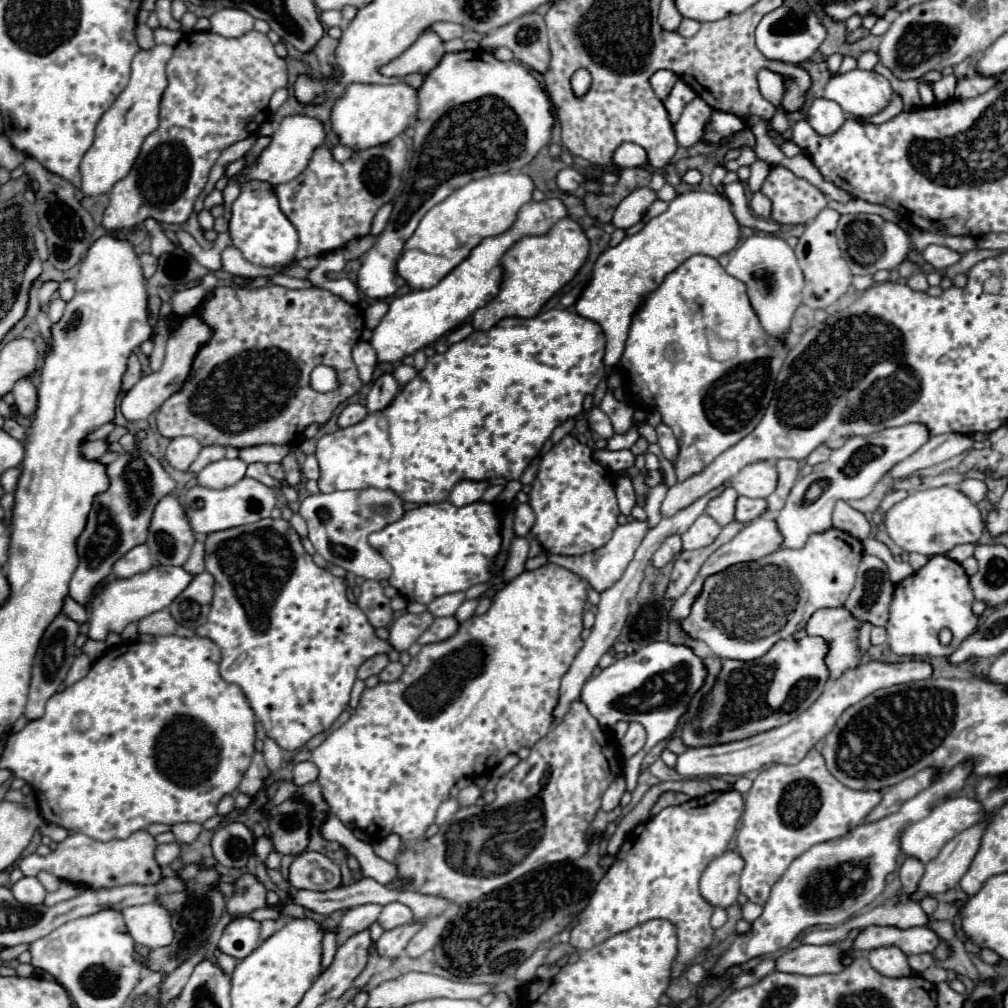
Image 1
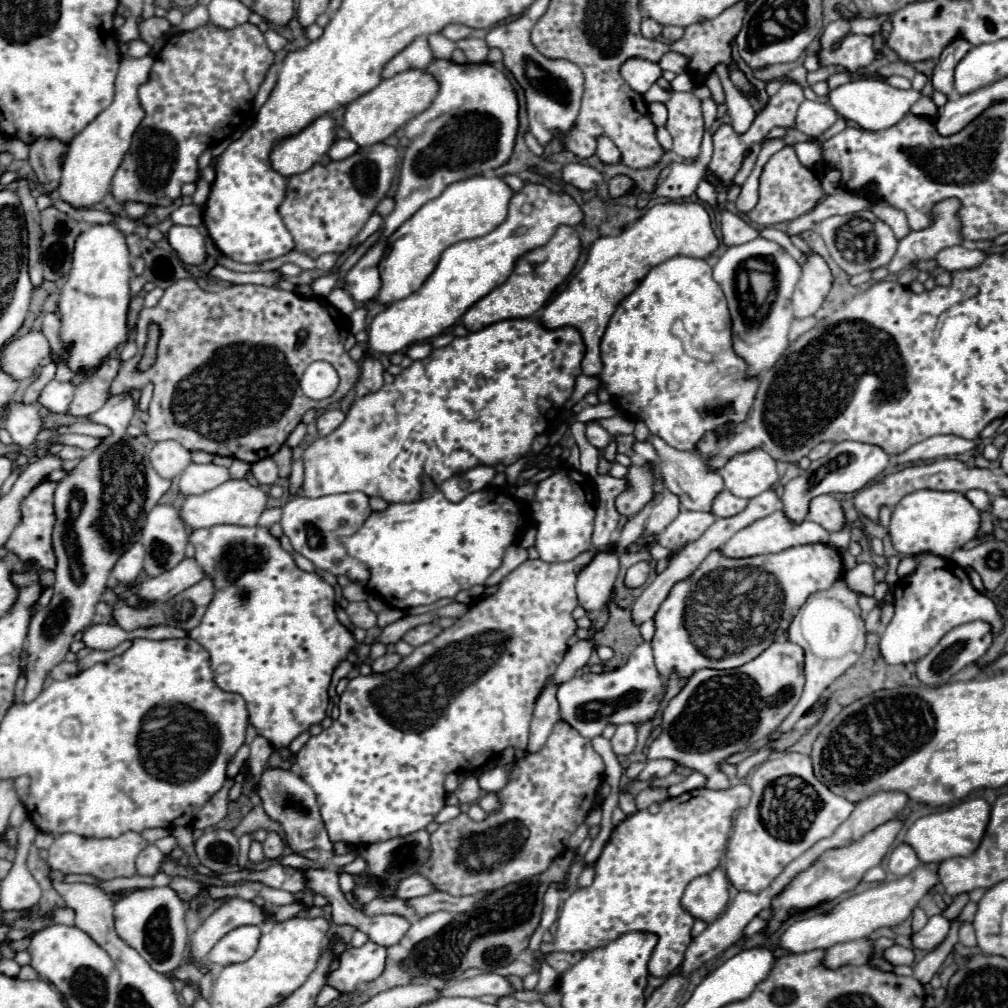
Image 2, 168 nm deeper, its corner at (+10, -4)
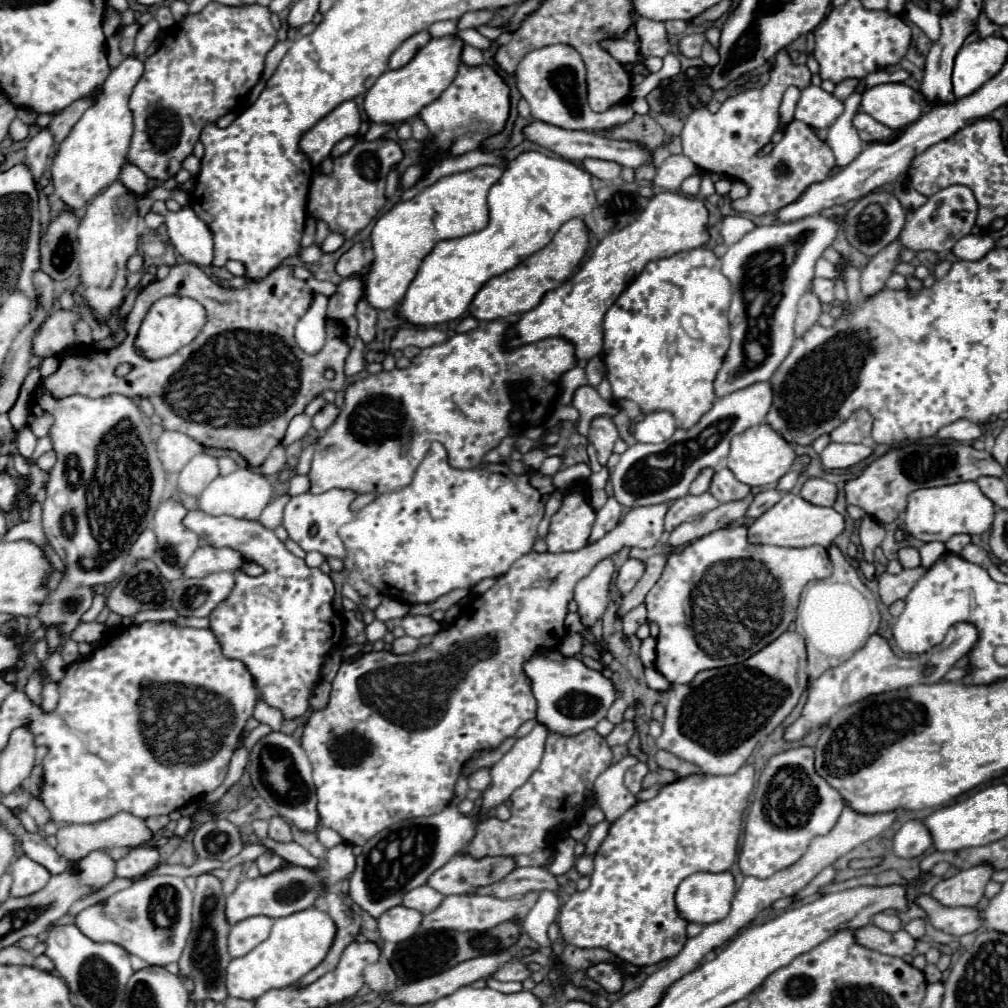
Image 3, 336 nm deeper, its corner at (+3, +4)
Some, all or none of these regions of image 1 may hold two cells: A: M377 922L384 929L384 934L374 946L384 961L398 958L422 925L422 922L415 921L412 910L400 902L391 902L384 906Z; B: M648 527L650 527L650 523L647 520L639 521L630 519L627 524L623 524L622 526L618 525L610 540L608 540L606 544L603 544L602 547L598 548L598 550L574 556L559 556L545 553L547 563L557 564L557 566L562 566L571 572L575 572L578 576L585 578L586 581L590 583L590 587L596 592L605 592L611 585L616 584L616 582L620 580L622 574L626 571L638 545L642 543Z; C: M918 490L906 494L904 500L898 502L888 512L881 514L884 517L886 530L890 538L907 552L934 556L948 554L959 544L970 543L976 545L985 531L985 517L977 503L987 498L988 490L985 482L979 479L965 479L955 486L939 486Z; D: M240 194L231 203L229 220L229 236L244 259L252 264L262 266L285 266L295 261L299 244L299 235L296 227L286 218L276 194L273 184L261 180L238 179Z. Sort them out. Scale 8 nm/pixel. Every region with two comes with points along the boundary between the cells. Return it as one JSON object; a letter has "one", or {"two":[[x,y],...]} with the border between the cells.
{"A":{"two":[[414,921],[399,925],[384,931]]},"B":"one","C":{"two":[[955,486],[966,494],[976,503]]},"D":"one"}

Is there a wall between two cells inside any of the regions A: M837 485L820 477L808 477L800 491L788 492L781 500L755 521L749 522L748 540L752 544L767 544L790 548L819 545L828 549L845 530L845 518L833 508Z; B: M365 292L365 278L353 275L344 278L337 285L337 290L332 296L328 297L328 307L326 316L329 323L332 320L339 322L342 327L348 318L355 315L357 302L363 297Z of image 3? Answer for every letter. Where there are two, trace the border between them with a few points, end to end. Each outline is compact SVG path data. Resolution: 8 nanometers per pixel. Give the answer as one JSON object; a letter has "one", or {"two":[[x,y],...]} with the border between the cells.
{"A":{"two":[[798,491],[804,499],[812,503],[831,507]]},"B":"one"}

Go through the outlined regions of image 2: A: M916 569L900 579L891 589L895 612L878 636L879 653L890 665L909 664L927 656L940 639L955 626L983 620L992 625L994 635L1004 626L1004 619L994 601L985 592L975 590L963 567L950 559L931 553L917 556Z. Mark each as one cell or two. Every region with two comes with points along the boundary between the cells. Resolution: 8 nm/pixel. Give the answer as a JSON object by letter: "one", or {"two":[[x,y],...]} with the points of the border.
{"A":"one"}

